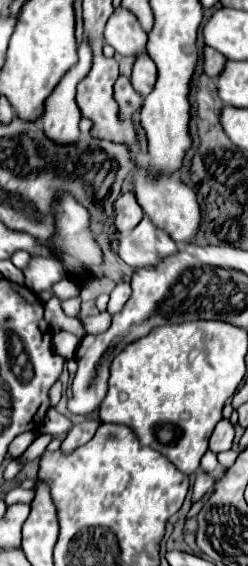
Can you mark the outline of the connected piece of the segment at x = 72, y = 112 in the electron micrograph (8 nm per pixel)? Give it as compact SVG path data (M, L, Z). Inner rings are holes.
M86 38L78 46L78 64L72 66L54 92L46 98L44 112L42 112L42 128L44 132L60 144L70 144L78 140L80 136L80 118L82 114L78 112L78 104L74 100L74 92L78 86L78 80L86 78L86 72L90 72L92 56L90 56L90 44L86 44Z

